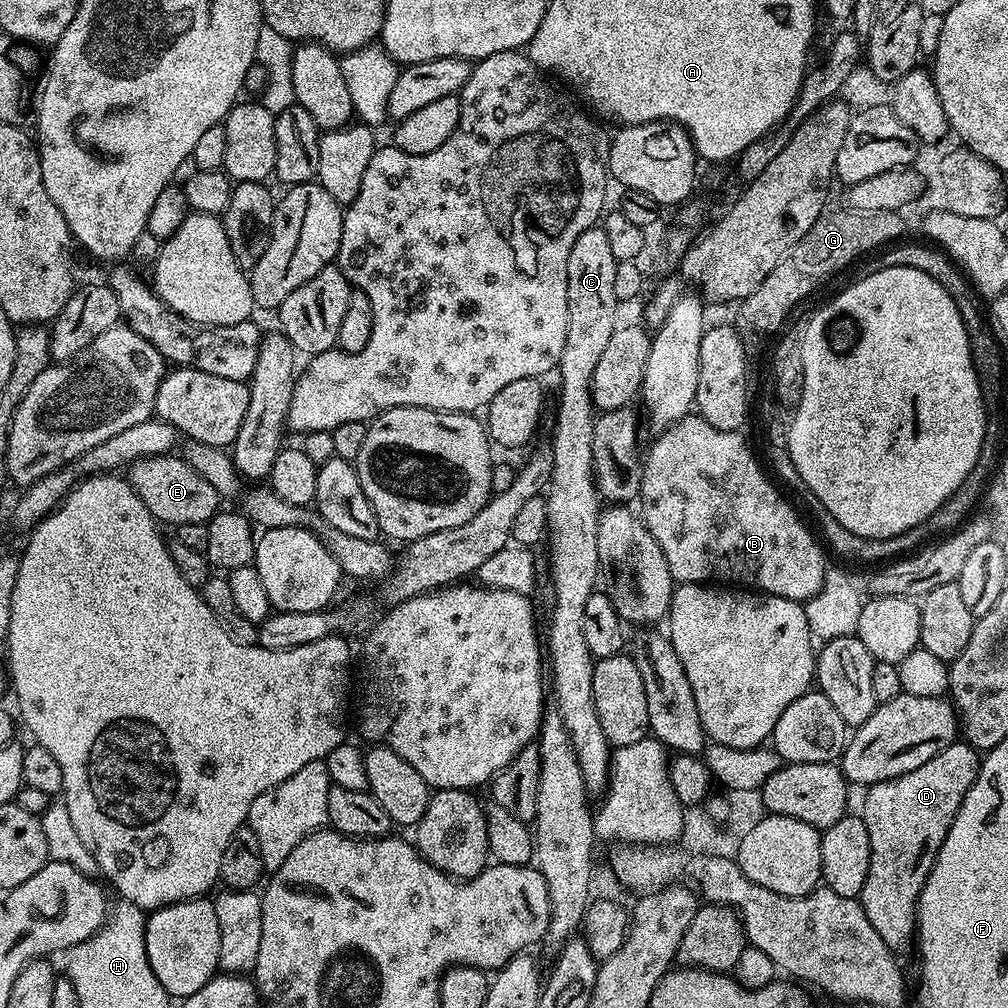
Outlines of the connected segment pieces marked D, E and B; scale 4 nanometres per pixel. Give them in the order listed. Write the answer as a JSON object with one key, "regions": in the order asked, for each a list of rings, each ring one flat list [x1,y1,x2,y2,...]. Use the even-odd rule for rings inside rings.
{"regions":[[[969,744,946,746,918,770,878,782,867,789,862,819,870,834,870,870,858,897,870,926,893,953,901,954,914,944,916,903,936,861,942,842,974,782,982,756]],[[176,454,135,460,127,469,126,479,161,525,207,524,221,507,220,493,210,486,210,482,206,482,206,478,202,478,202,474,198,474,198,470,194,470]],[[698,414,686,415,677,424,672,424,665,432,659,433,655,437,657,440,652,449,649,452,647,449,642,460,638,505,640,504,639,511,642,513,644,525,648,527,648,533,654,538,654,542,658,542,658,546,666,558,666,566,670,570,673,581,682,584,707,584,720,582,716,580,729,580,732,583,729,585,732,586,747,586,749,589,759,590,770,596,781,596,782,598,807,602,814,594,820,592,820,587,824,584,826,571,824,556,820,553,820,548,816,545,811,530,800,521,800,516,792,509,791,502,768,481,768,476,760,469,755,454,748,449,747,442,740,435,739,431,719,432]]]}

